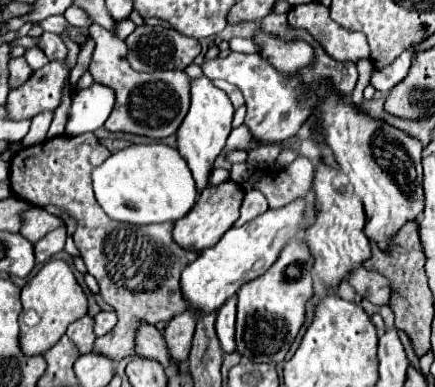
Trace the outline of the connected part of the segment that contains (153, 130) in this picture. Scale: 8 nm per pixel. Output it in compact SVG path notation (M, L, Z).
M89 27L89 35L95 41L95 53L89 67L95 83L103 83L115 91L115 107L105 121L107 131L121 131L133 135L145 135L151 139L165 139L173 135L183 123L191 105L191 79L183 71L153 71L137 73L127 61L127 45L113 33L97 27Z

